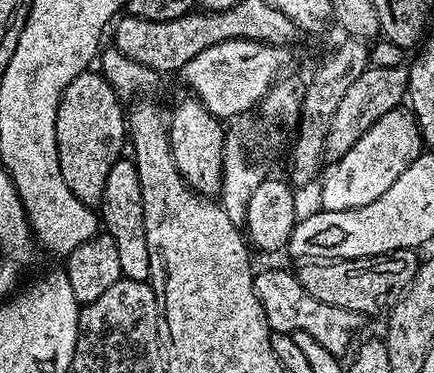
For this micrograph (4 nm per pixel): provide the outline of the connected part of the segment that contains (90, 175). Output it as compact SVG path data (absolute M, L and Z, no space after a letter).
M99 70L83 71L66 89L60 98L56 114L56 140L58 141L58 165L62 169L62 181L86 206L99 208L106 177L110 169L122 158L126 147L126 111L120 107L121 96Z

